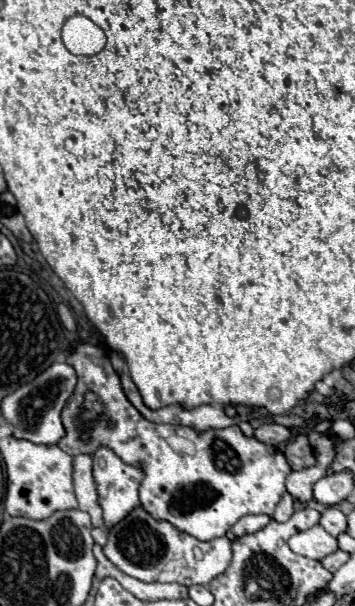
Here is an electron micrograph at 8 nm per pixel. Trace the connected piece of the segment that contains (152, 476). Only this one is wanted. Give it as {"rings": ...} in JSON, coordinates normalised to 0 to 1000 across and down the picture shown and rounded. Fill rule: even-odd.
{"rings":[[[203,568],[203,581],[186,587],[186,597],[203,601],[220,614],[220,637],[214,647],[203,653],[203,660],[192,660],[192,673],[180,673],[180,706],[186,706],[186,719],[180,726],[169,726],[169,739],[197,749],[265,749],[270,739],[282,733],[315,739],[355,766],[383,766],[400,769],[406,776],[406,792],[394,799],[394,828],[400,835],[439,851],[445,858],[473,858],[485,861],[496,871],[507,871],[513,878],[530,878],[535,884],[558,888],[558,891],[597,891],[614,884],[631,884],[670,855],[693,851],[693,848],[755,848],[766,851],[772,835],[789,828],[794,815],[806,812],[800,792],[806,785],[823,779],[823,772],[811,769],[800,749],[777,739],[777,736],[755,736],[727,729],[721,723],[699,723],[682,716],[682,710],[659,700],[625,710],[580,710],[580,713],[552,713],[552,706],[541,703],[485,703],[485,700],[434,700],[417,696],[355,657],[338,624],[321,614],[310,591],[299,584],[293,574],[282,571],[259,571],[259,568]],[[237,644],[259,644],[287,667],[299,670],[299,680],[287,680],[265,700],[254,703],[254,723],[237,729],[225,726],[225,686],[231,686],[231,663],[237,663]],[[479,719],[513,719],[535,729],[541,743],[535,746],[501,746],[496,739],[485,739],[473,733]]]}

